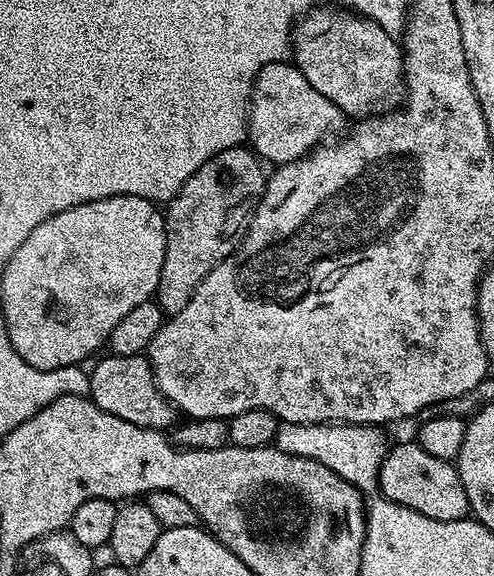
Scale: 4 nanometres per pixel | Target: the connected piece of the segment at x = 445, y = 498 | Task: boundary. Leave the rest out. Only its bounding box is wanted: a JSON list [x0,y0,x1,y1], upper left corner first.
[378,441,470,520]

